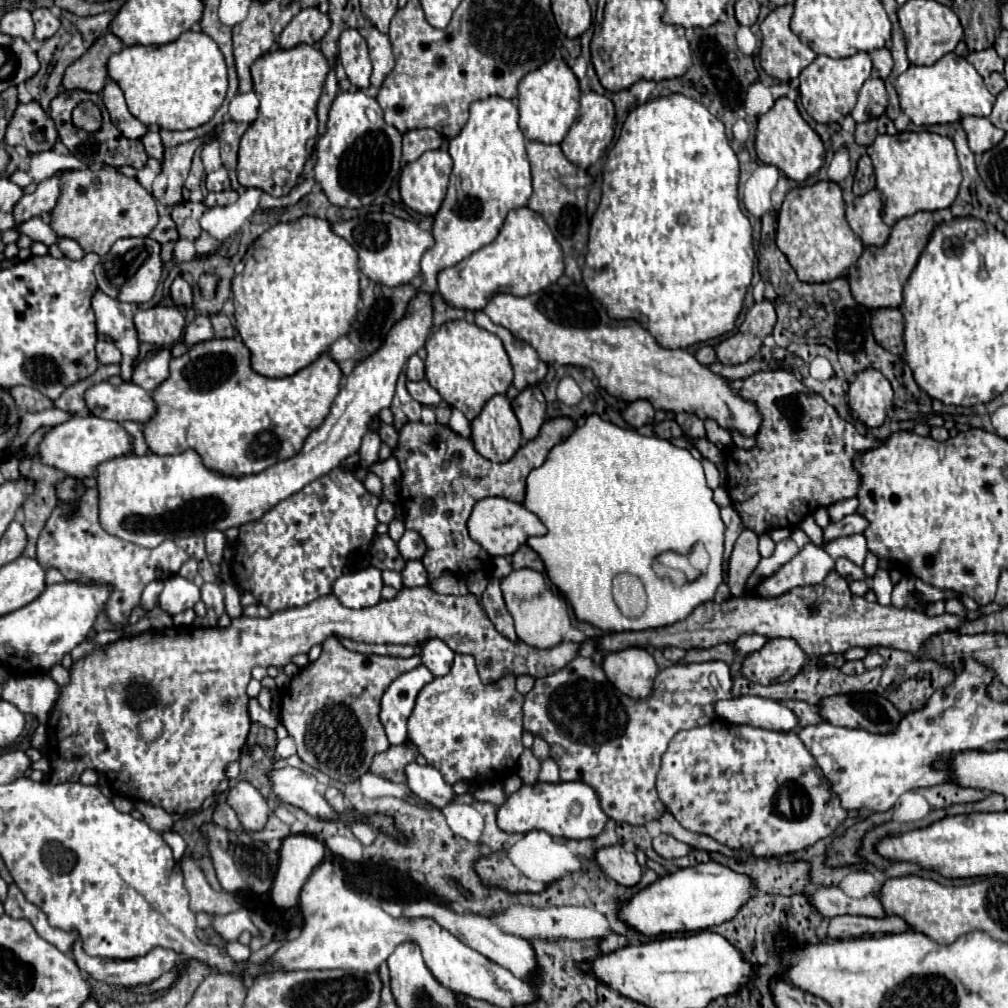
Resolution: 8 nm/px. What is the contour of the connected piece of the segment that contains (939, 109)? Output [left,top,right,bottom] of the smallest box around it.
[896,53,996,125]

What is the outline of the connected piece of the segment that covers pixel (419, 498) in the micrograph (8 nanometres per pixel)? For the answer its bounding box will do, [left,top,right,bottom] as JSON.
[392,417,574,581]

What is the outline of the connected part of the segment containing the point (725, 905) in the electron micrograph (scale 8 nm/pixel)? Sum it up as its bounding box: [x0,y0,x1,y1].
[618,861,752,937]

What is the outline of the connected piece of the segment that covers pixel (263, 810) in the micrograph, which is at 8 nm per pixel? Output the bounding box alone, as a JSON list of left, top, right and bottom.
[226,781,270,831]

